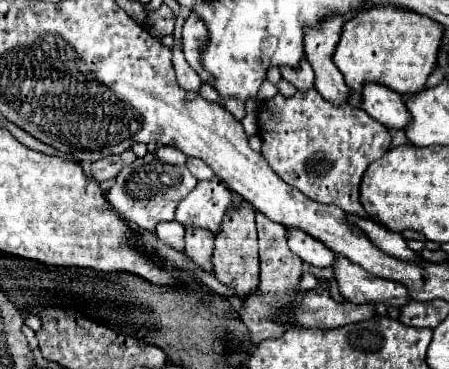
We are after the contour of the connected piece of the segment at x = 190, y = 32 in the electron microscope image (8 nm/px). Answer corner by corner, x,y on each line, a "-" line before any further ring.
187,17
183,25
185,59
199,73
201,81
211,81
211,77
207,77
207,73
203,73
203,67
199,65
199,37
203,37
203,21
199,21
199,17

